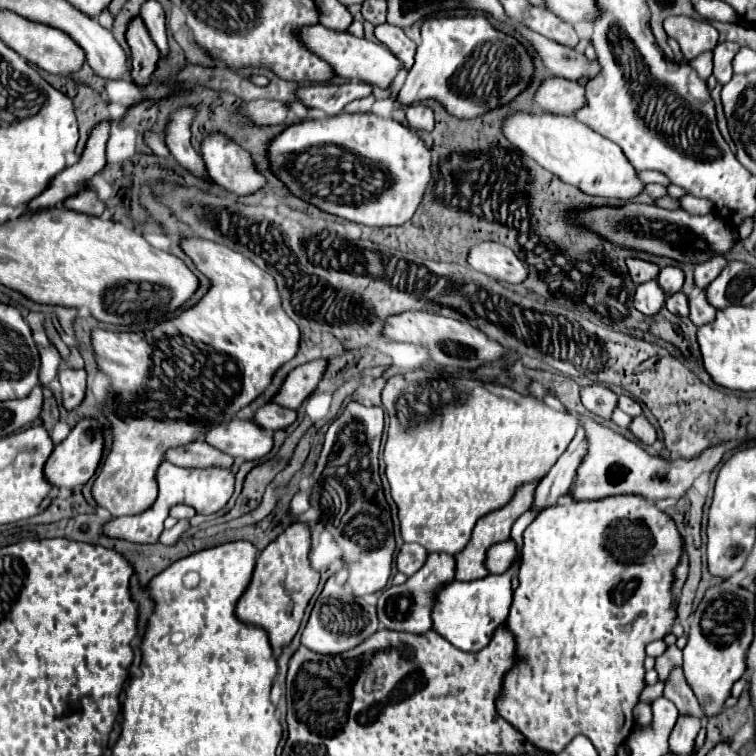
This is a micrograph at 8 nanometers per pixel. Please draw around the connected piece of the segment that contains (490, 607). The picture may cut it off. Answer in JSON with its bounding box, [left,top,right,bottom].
[432,510,538,653]

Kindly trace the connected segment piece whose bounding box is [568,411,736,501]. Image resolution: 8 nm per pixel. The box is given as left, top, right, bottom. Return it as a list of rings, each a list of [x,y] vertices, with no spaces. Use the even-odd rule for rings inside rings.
[[[568,411],[580,419],[580,427],[586,433],[588,441],[588,451],[582,459],[582,463],[576,469],[576,477],[572,483],[572,499],[574,501],[596,501],[596,499],[606,499],[614,495],[642,495],[648,501],[658,501],[658,499],[680,499],[694,483],[694,479],[704,473],[712,471],[716,463],[722,459],[724,451],[732,449],[736,443],[720,445],[716,449],[706,449],[702,457],[698,459],[678,459],[674,463],[668,463],[662,457],[652,457],[648,455],[642,447],[638,447],[634,441],[622,437],[620,433],[612,431],[610,427],[592,421],[590,417]]]

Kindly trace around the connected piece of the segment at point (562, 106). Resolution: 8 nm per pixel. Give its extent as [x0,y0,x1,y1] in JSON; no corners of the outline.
[534,75,584,115]

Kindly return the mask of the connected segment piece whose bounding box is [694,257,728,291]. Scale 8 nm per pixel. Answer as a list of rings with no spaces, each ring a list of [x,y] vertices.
[[[714,257],[712,261],[706,261],[706,263],[700,263],[698,267],[694,267],[694,283],[698,289],[706,289],[718,275],[720,271],[726,267],[726,259],[724,257]]]

